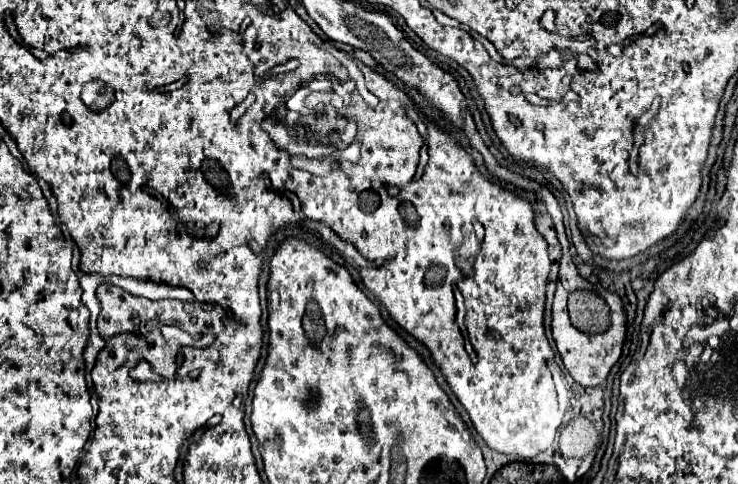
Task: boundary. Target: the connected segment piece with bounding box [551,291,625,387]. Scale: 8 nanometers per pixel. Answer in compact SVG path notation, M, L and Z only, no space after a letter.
M607 291L607 305L609 305L609 313L611 313L611 327L605 333L583 333L579 329L575 329L571 325L569 319L553 319L551 321L551 329L553 329L553 339L557 345L557 351L561 353L563 365L565 369L571 373L571 377L585 385L585 387L597 387L601 383L605 383L611 367L618 362L622 354L623 339L625 339L625 311L623 311L623 303L615 293Z

